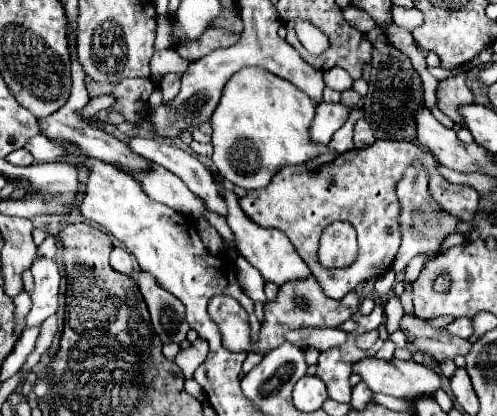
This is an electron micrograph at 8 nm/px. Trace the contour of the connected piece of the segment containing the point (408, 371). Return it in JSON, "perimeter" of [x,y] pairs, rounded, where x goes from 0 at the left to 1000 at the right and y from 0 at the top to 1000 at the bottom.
{"perimeter":[[[732,858],[716,868],[708,887],[728,906],[740,935],[789,954],[837,959],[841,950],[873,950],[885,930],[885,906],[869,887],[833,868]]]}

